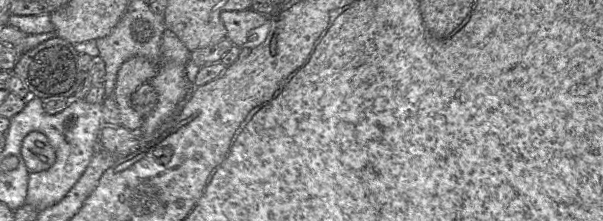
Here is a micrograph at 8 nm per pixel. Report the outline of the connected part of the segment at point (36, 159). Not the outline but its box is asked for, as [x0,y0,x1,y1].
[21,132,56,173]

